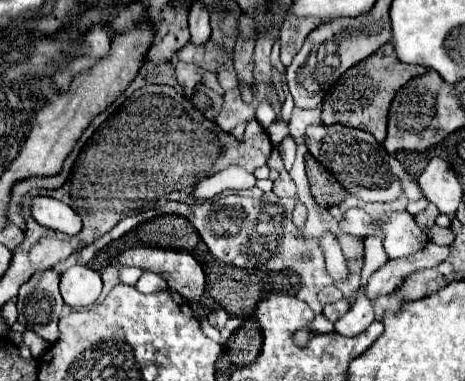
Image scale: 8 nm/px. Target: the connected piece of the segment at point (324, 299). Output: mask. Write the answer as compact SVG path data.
M327 285L319 291L319 303L321 305L329 305L329 303L335 303L339 299L343 299L343 293L335 285Z

